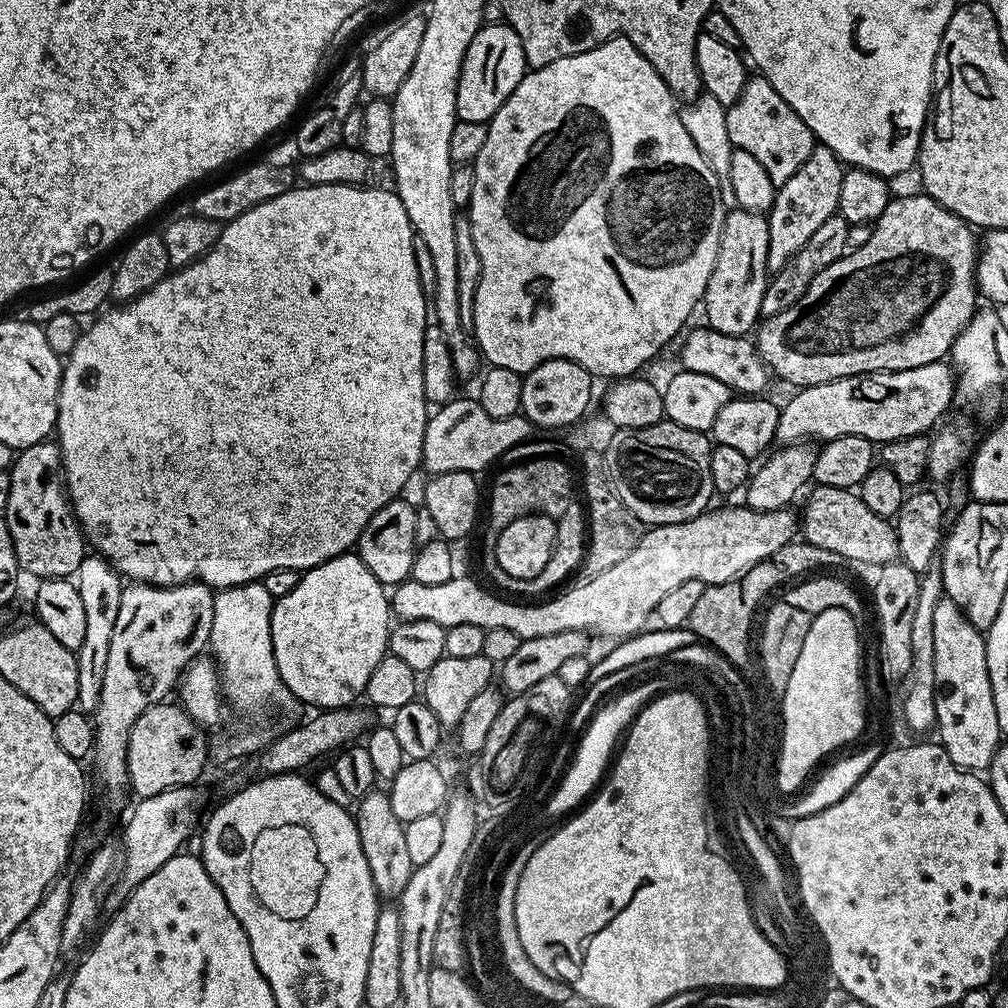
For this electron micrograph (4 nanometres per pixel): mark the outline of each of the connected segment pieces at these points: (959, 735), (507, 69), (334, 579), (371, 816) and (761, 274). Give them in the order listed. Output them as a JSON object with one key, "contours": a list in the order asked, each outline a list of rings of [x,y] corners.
{"contours":[[[[940,600],[934,609],[934,682],[936,683],[936,728],[940,736],[938,742],[950,754],[959,768],[977,774],[987,773],[996,749],[1002,743],[1000,731],[1000,711],[994,706],[992,674],[986,666],[986,636],[958,610],[953,600]]],[[[485,23],[480,33],[470,42],[464,55],[458,82],[456,115],[466,122],[491,120],[526,74],[524,51],[518,34],[508,27],[507,23],[499,23]]],[[[359,554],[335,556],[318,566],[307,569],[301,575],[298,586],[294,586],[294,590],[290,590],[290,594],[275,597],[272,605],[270,638],[274,642],[274,662],[278,662],[278,674],[282,678],[282,682],[292,691],[301,705],[313,704],[313,709],[316,710],[346,708],[355,705],[359,701],[356,699],[361,699],[364,696],[364,687],[366,682],[370,682],[370,674],[374,674],[374,666],[378,666],[378,662],[382,662],[382,658],[389,655],[388,634],[390,623],[388,624],[388,620],[390,621],[389,593],[386,591],[385,585],[380,584],[378,578],[374,578],[374,574],[370,574],[370,570],[364,565]]],[[[387,791],[368,792],[365,796],[359,797],[357,804],[354,815],[358,826],[358,838],[362,842],[362,854],[366,854],[366,866],[370,866],[370,878],[376,887],[377,897],[398,898],[402,890],[406,890],[406,882],[410,882],[410,874],[414,867],[408,857],[405,824],[394,815]]],[[[731,209],[724,218],[719,254],[702,301],[707,327],[731,336],[749,335],[761,317],[762,297],[769,282],[769,224],[763,213]]]]}

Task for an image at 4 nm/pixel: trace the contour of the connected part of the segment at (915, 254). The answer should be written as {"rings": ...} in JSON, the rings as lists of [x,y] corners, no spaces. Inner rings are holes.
{"rings":[[[926,194],[919,195],[900,196],[897,200],[896,197],[889,199],[886,210],[882,210],[882,214],[876,220],[874,227],[869,231],[873,232],[865,238],[864,245],[861,248],[853,247],[845,252],[843,258],[838,262],[826,266],[826,270],[822,270],[822,274],[818,274],[810,282],[810,286],[806,286],[806,294],[802,294],[802,298],[798,298],[798,302],[794,302],[794,306],[767,317],[755,329],[754,343],[756,351],[759,352],[760,359],[763,360],[764,365],[767,366],[769,373],[773,377],[781,376],[786,383],[796,384],[792,386],[809,388],[815,384],[825,384],[831,380],[846,378],[847,376],[861,376],[867,372],[910,370],[918,366],[943,361],[951,353],[958,334],[962,334],[962,330],[978,310],[978,303],[976,304],[976,300],[978,301],[978,289],[976,286],[978,236],[975,236],[977,233],[974,231],[973,225],[967,224],[962,218],[958,218],[958,214],[946,210],[946,206],[934,202],[934,198],[930,198]]]}

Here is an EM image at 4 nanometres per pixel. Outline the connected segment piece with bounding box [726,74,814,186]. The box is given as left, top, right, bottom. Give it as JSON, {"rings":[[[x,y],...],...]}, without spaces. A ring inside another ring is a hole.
{"rings":[[[759,74],[749,75],[742,94],[738,94],[738,102],[726,110],[726,134],[730,134],[732,147],[749,152],[766,169],[770,182],[778,186],[784,184],[786,178],[798,174],[814,147],[814,137],[806,122],[790,110],[786,98]]]}

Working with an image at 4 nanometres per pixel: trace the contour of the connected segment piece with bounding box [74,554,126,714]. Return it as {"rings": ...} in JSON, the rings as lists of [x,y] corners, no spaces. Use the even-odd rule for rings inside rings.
{"rings":[[[99,554],[85,555],[74,577],[78,594],[82,594],[82,606],[86,609],[86,639],[82,641],[78,662],[79,711],[95,713],[102,694],[102,678],[106,675],[106,654],[110,654],[110,638],[114,635],[114,621],[118,619],[118,605],[122,602],[126,584],[109,560]]]}

